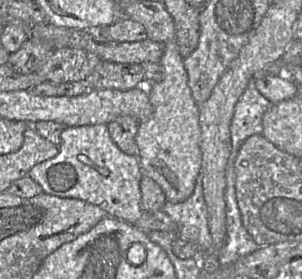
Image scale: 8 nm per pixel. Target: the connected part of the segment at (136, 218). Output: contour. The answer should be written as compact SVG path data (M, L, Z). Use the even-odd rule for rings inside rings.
M105 123L66 127L60 136L59 153L36 164L28 173L41 186L43 192L97 205L109 216L133 224L146 234L153 230L174 231L174 221L162 210L142 210L142 174L138 156L128 155L120 150L112 140Z

